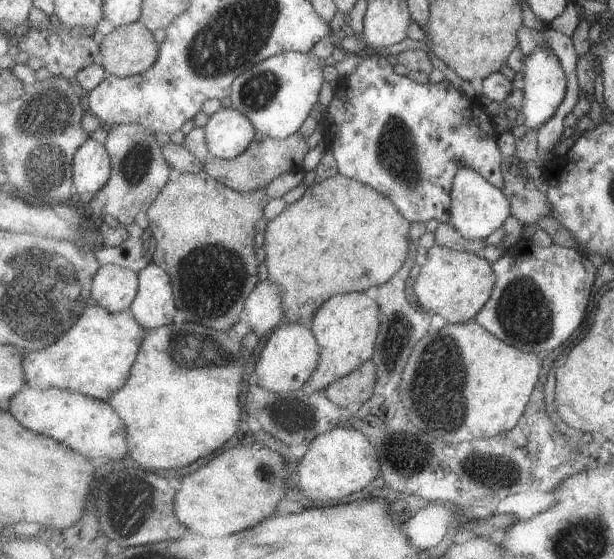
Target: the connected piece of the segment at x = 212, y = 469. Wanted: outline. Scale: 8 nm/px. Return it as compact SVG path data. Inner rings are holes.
M260 443L227 448L176 484L182 490L176 496L175 511L191 532L228 536L275 517L278 504L288 494L288 480L295 481L294 473L278 451Z

